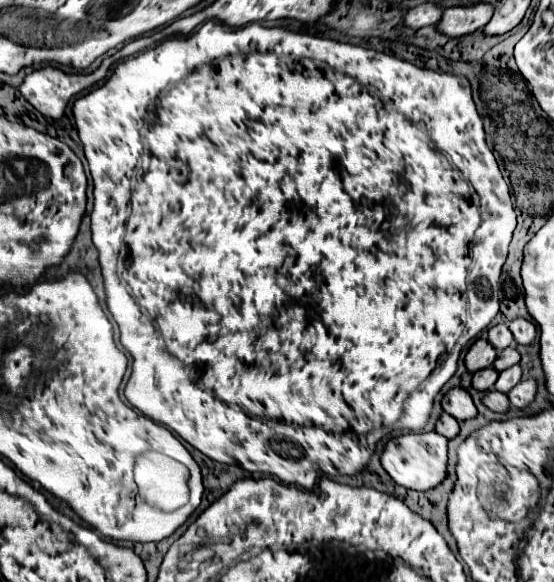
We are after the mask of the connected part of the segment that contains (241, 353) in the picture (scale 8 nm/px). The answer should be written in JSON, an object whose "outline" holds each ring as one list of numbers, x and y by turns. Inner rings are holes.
{"outline":[[210,20,204,26,200,26,198,32,194,32,186,38,164,40,152,50,144,50,136,56,130,56,130,58,118,62,118,66,114,68,114,72,106,80,106,84,88,92,86,96,78,98,74,102,72,110,74,110,74,118,76,118,76,126,78,126,78,136,84,144,84,154,90,164,90,172,92,172,92,180,94,180,92,242,100,252,100,266,102,266,102,276,104,276,106,294,108,294,108,310,112,312,112,316,120,328,122,346,132,354,132,376,124,388,124,394,134,408,138,408,142,414,146,414,154,422,160,422,166,428,174,430,188,444,192,444,196,450,200,450,202,454,206,454,208,458,212,458,216,462,236,464,248,472,272,474,286,484,298,484,306,490,312,490,324,474,326,476,336,476,336,474,352,476,352,474,360,472,368,464,370,456,374,454,376,442,388,432,388,428,394,422,395,430,399,431,420,432,426,426,430,412,432,412,434,396,456,374,462,348,470,340,474,340,476,334,480,334,498,314,498,292,500,292,498,282,500,282,502,266,508,256,508,244,510,244,512,232,516,228,516,212,514,212,514,204,512,204,512,192,500,172,500,166,498,166,492,150,486,144,482,118,478,116,476,104,472,100,472,90,470,90,468,78,420,68,410,62,398,60,390,53,374,52,368,47,330,40,330,38,312,33,290,31,280,27,267,28,258,22,242,28,231,29,225,24],[394,108,404,116,394,116],[410,122,414,126,422,128,428,134,428,138,432,140,432,144,424,144,424,140,420,138,420,134,416,134,416,128],[410,400,418,402,420,406,410,404]]}

